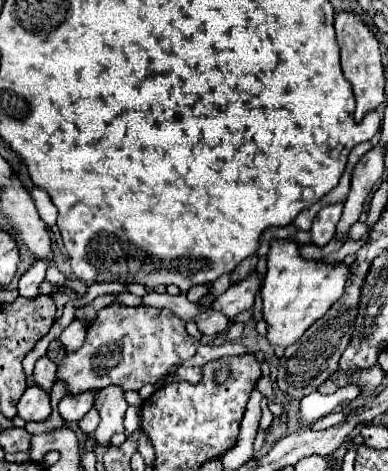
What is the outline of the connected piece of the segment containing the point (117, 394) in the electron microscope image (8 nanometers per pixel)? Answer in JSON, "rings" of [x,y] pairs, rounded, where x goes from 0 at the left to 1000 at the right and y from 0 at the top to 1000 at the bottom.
{"rings":[[[309,820],[263,824],[258,832],[247,832],[242,862],[258,875],[258,900],[237,926],[253,947],[273,947],[273,943],[284,943],[289,921],[320,917],[314,892],[320,892],[320,875],[330,866],[330,858],[320,849],[320,828]]]}

